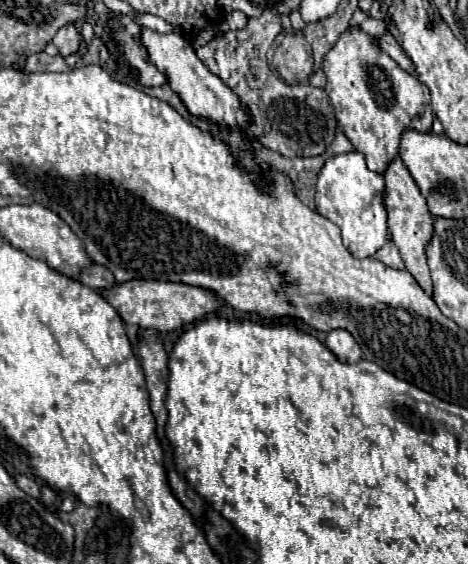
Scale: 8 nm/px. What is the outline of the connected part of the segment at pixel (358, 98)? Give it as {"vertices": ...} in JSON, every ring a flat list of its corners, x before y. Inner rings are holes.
{"vertices":[[360,27,348,29,340,35,338,43,326,53,324,57,324,73,328,77,326,93,334,105,338,127,344,131,344,135,350,139,356,151,360,151,366,157,368,169,384,175,388,169,388,163,398,157,398,145,400,135,408,129,414,131,432,131,432,109,430,109,430,91,410,73,398,67,394,59,390,59,370,35,362,33]]}

